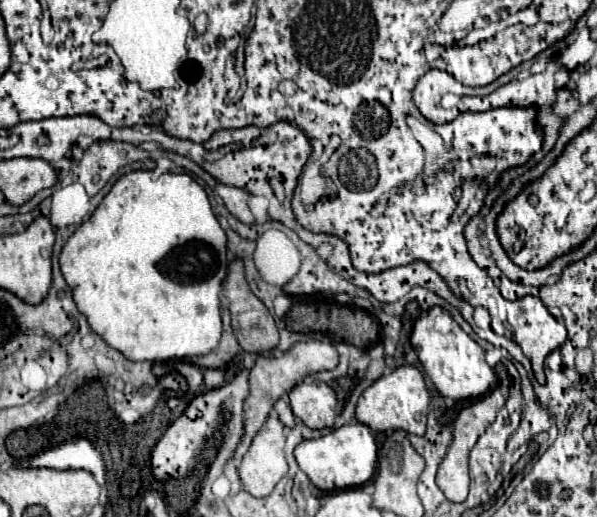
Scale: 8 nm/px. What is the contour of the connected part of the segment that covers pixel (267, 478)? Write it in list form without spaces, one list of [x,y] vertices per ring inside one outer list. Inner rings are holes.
[[[271,413],[267,417],[263,429],[259,431],[259,435],[253,439],[249,451],[245,453],[245,457],[241,459],[241,465],[239,465],[239,477],[241,477],[243,489],[247,493],[251,493],[253,497],[267,497],[273,493],[275,485],[279,483],[281,477],[287,475],[287,469],[289,469],[287,461],[285,461],[283,447],[285,447],[285,427],[277,419],[277,415]]]

